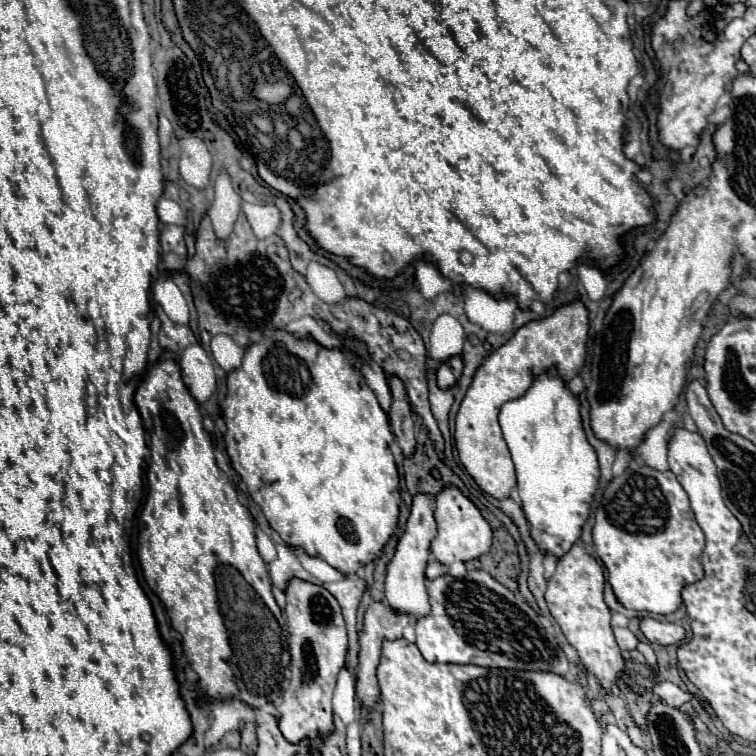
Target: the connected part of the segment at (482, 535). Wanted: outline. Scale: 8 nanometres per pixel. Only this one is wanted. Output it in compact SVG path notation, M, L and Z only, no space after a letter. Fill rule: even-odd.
M444 487L444 491L438 493L434 519L438 523L438 535L432 541L432 555L436 557L438 563L442 565L452 565L454 561L468 563L490 551L492 529L482 517L482 513L474 507L474 503L460 493L460 489Z

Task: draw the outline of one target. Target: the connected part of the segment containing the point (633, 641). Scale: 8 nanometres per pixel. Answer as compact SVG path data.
M614 629L614 637L622 651L634 651L638 645L638 639L634 637L634 633L630 629Z

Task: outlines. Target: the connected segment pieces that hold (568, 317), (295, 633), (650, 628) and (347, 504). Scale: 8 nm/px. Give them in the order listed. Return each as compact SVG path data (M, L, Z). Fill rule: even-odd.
M574 301L572 305L556 309L556 313L546 319L530 321L520 327L514 337L492 355L488 355L476 371L474 381L466 391L456 415L454 441L460 463L486 495L494 499L506 499L516 485L514 463L510 459L510 451L498 425L500 407L506 401L522 397L530 389L532 381L544 371L556 369L556 375L564 383L570 383L570 379L576 377L584 365L586 339L588 311L580 301Z
M292 579L286 589L286 627L288 627L288 651L292 657L290 689L282 693L278 709L278 729L288 743L298 745L304 739L326 739L332 725L332 693L336 677L346 667L348 639L346 625L340 613L338 601L320 585Z
M650 617L640 621L640 629L650 643L658 643L658 645L664 645L664 647L666 645L678 645L686 637L686 631L684 631L682 625L662 623L662 621L656 621L656 619L650 619Z
M274 331L272 337L262 337L262 341L250 345L244 353L242 365L228 373L228 393L222 403L224 421L226 421L226 451L230 455L232 467L242 477L248 487L252 499L260 505L262 513L266 515L270 527L282 537L288 547L298 547L310 557L320 557L322 561L330 563L344 575L356 575L360 567L376 561L384 545L390 541L398 527L400 515L400 491L398 491L398 471L394 463L394 455L390 445L394 435L390 431L390 423L386 413L380 409L374 391L364 383L362 373L350 363L350 355L342 353L340 349L324 349L308 339L296 339L286 331Z

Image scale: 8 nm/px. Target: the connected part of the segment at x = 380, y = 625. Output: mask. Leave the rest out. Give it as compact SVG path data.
M372 603L370 609L364 615L364 633L360 635L360 657L358 657L358 681L356 681L356 693L362 701L364 707L372 709L376 705L376 701L380 699L380 687L376 681L376 667L380 663L380 649L382 649L382 641L384 639L400 639L404 638L410 643L415 643L416 636L413 628L412 619L408 619L406 615L398 615L394 613L386 603Z

